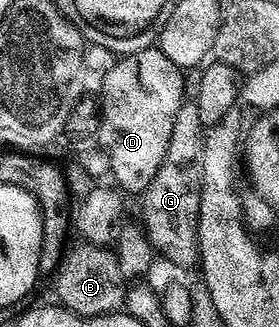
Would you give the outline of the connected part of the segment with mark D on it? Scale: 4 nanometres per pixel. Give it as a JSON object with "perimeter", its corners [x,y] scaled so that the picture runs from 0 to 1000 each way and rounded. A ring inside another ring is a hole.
{"perimeter":[[[541,141],[513,153],[513,159],[470,159],[441,168],[419,190],[405,211],[376,223],[362,235],[366,245],[366,294],[358,291],[358,333],[362,333],[362,379],[344,413],[348,434],[366,437],[366,453],[380,462],[380,477],[394,486],[394,526],[409,535],[405,560],[423,566],[448,590],[495,587],[495,593],[520,590],[523,572],[538,566],[545,550],[559,544],[559,526],[573,520],[588,495],[588,477],[602,459],[602,422],[616,422],[616,373],[631,373],[631,336],[645,336],[645,324],[659,312],[652,294],[667,281],[667,257],[652,248],[659,232],[656,211],[638,208],[620,190],[581,162],[563,141]]]}

